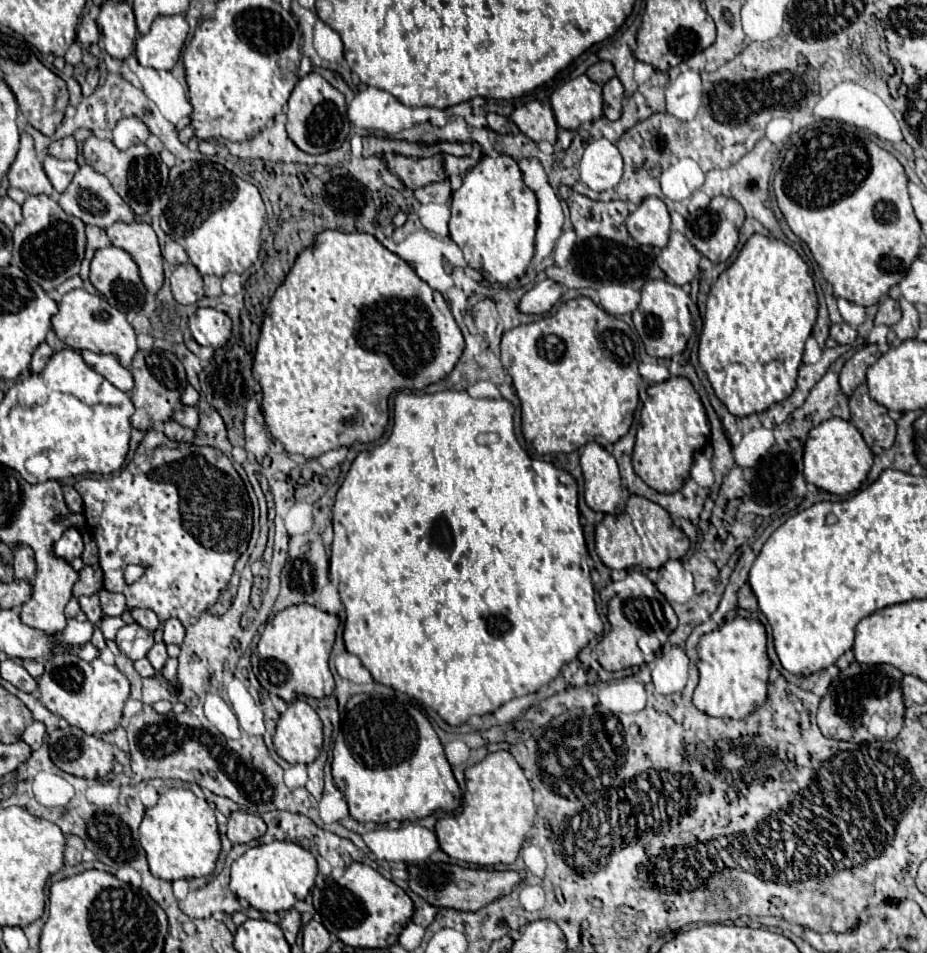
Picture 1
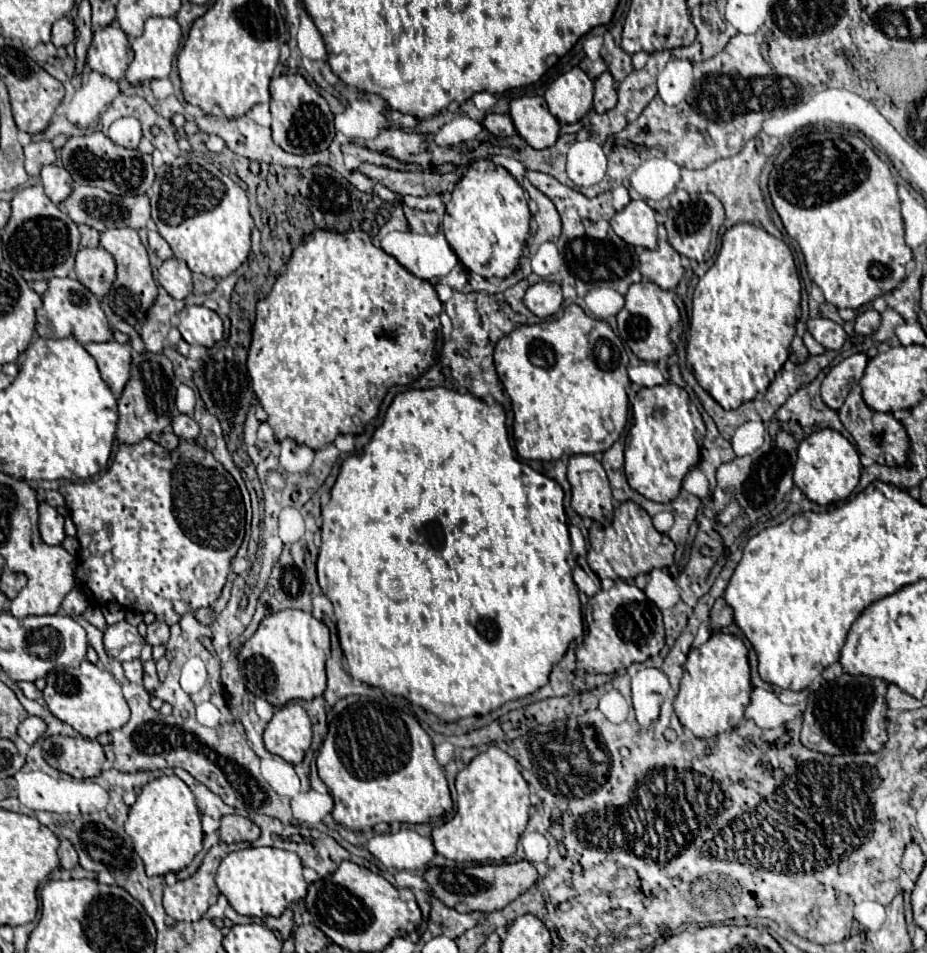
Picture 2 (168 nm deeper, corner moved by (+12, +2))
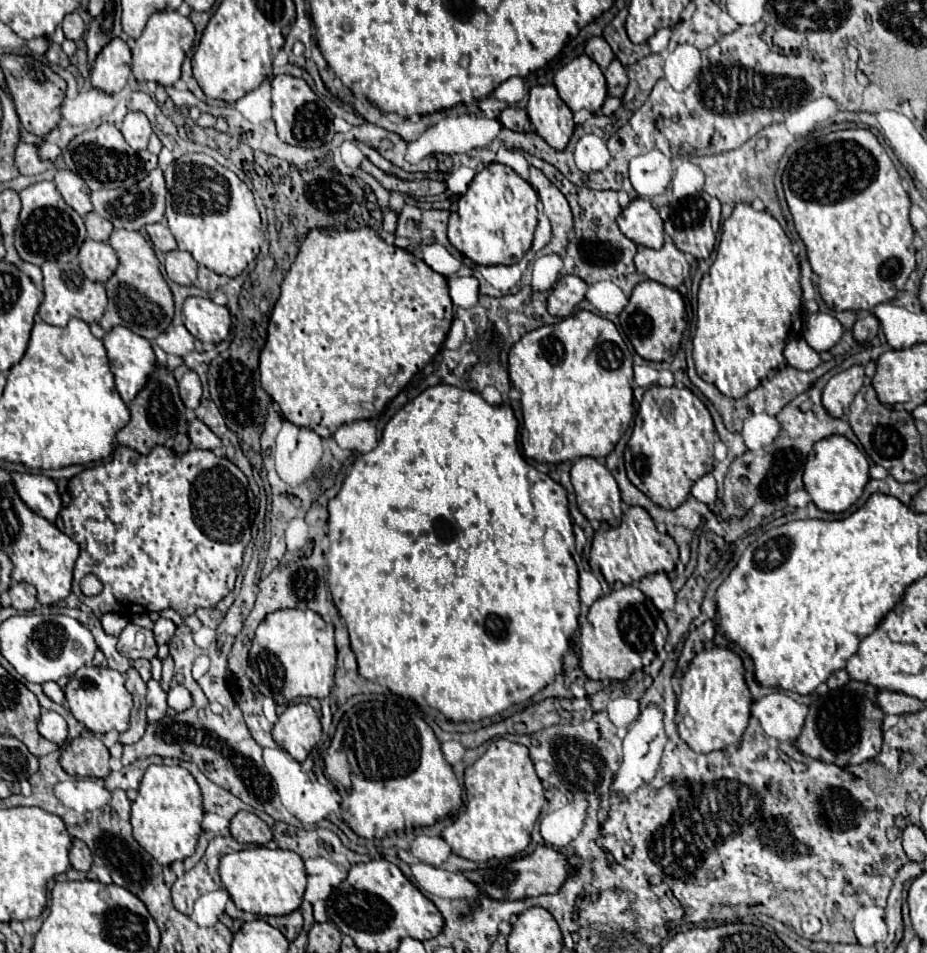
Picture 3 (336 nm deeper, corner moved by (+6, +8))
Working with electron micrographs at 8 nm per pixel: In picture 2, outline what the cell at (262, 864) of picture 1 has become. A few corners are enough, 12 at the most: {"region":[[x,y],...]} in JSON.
{"region":[[228,853],[216,885],[236,913],[280,917],[306,897],[300,857]]}

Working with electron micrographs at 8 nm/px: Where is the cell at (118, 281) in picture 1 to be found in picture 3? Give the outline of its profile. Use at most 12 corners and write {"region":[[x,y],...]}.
{"region":[[86,239],[80,267],[96,283],[106,283],[118,267],[108,243]]}

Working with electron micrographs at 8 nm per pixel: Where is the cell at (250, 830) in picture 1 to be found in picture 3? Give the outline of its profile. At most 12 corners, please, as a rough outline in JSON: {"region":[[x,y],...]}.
{"region":[[248,811],[230,819],[230,833],[238,843],[266,845],[270,827]]}

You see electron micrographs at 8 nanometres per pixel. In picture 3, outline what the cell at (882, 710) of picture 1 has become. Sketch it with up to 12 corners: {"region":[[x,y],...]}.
{"region":[[818,687],[796,747],[836,765],[884,743],[878,689]]}

